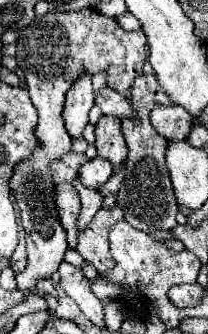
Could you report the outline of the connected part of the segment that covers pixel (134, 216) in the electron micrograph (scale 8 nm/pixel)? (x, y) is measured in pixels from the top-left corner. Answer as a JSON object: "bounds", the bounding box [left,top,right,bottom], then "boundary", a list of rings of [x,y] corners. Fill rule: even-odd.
{"bounds":[117,74,177,232],"boundary":[[[141,74],[133,80],[133,86],[129,88],[129,102],[133,102],[137,110],[137,118],[123,118],[121,128],[129,146],[127,156],[127,174],[123,188],[117,192],[117,206],[123,208],[125,220],[143,232],[151,230],[171,230],[177,226],[177,198],[167,174],[165,166],[165,152],[163,152],[163,136],[155,132],[155,128],[149,122],[149,112],[155,104],[159,104],[159,98],[155,98],[155,80],[151,74]]]}

